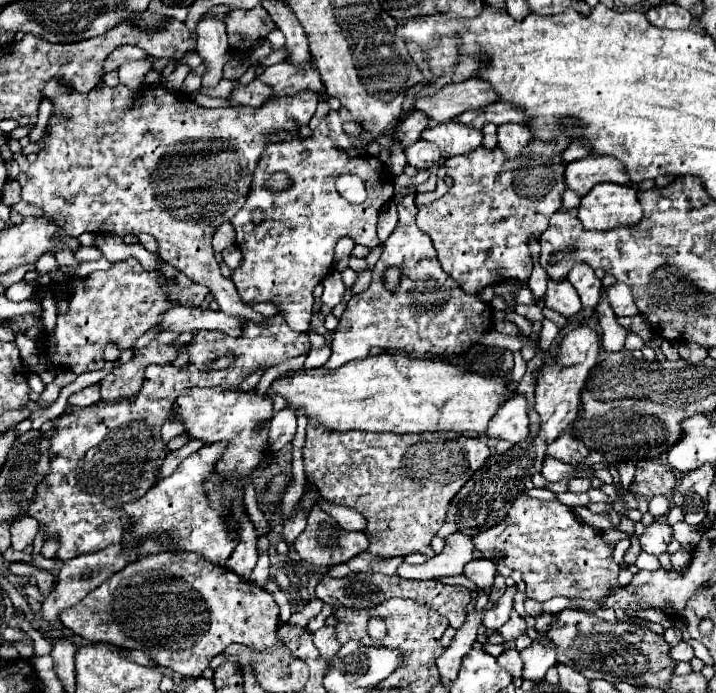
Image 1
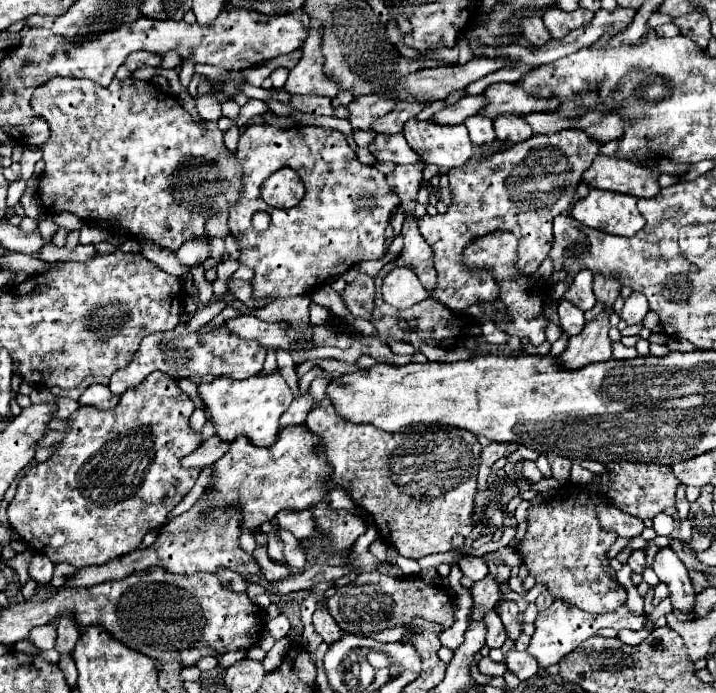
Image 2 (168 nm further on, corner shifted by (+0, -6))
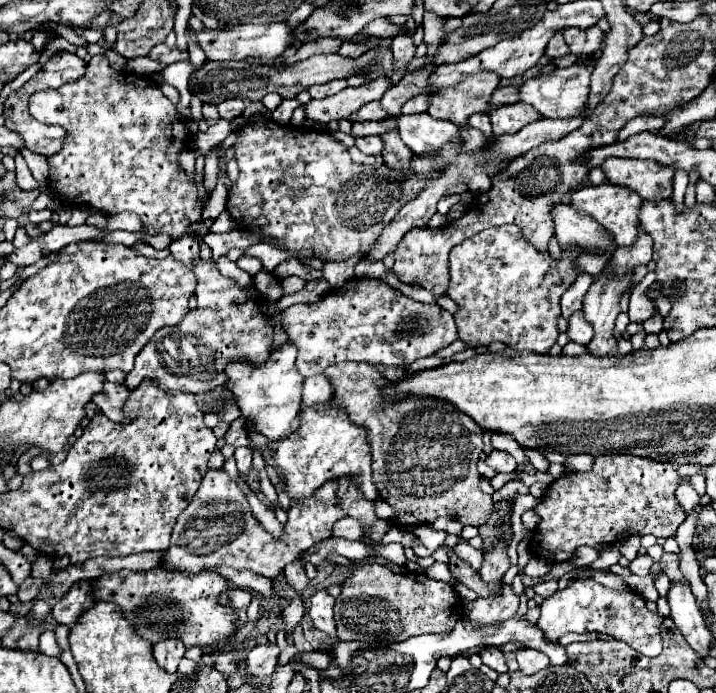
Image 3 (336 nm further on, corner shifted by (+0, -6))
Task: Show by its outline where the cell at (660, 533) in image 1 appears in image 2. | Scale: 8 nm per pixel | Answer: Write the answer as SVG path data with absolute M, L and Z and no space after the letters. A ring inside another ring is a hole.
M669 547L659 549L653 563L653 571L657 573L659 581L669 587L669 599L673 609L681 611L693 621L695 619L695 589L677 553Z

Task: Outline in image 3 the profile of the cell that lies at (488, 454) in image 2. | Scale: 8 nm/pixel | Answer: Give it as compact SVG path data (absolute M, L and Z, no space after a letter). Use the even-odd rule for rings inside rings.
M493 449L493 451L487 455L485 463L487 463L491 469L499 471L499 473L507 473L507 471L513 471L513 469L517 467L515 459L513 459L507 451L497 451L497 449Z

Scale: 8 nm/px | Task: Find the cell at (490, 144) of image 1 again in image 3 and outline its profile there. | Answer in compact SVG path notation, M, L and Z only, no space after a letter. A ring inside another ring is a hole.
M485 113L471 115L467 125L473 127L473 129L479 129L483 135L491 135L491 121L489 121L489 115L485 115Z

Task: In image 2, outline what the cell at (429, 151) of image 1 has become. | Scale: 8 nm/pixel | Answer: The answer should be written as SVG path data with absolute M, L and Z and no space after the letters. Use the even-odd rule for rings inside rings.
M401 133L397 135L377 135L369 143L369 151L377 161L391 161L391 163L423 163L423 159L411 151L411 147L405 143L405 137Z

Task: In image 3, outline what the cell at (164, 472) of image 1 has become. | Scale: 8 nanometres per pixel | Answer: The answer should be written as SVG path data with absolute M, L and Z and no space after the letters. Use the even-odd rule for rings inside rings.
M235 419L233 425L229 425L229 431L225 433L225 443L233 445L233 447L247 447L249 445L249 437L247 437L247 429L245 429L245 419Z

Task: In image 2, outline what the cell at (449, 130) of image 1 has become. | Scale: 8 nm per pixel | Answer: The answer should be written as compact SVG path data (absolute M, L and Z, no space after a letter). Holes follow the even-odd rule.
M413 117L405 123L403 135L427 165L437 165L439 169L461 167L475 153L463 123L437 125L433 121L417 121Z

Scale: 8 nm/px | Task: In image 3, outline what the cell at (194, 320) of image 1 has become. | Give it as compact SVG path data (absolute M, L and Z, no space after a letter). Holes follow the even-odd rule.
M351 279L345 283L349 287L331 291L325 299L313 303L313 305L291 305L289 309L281 311L279 317L269 319L273 329L283 329L287 333L287 341L297 347L297 371L301 377L311 377L321 373L331 363L339 361L367 361L367 363L379 363L379 365L395 365L403 367L413 363L415 359L429 357L435 351L451 345L457 339L457 325L449 311L441 309L439 305L427 305L417 303L393 287L389 287L381 279Z

